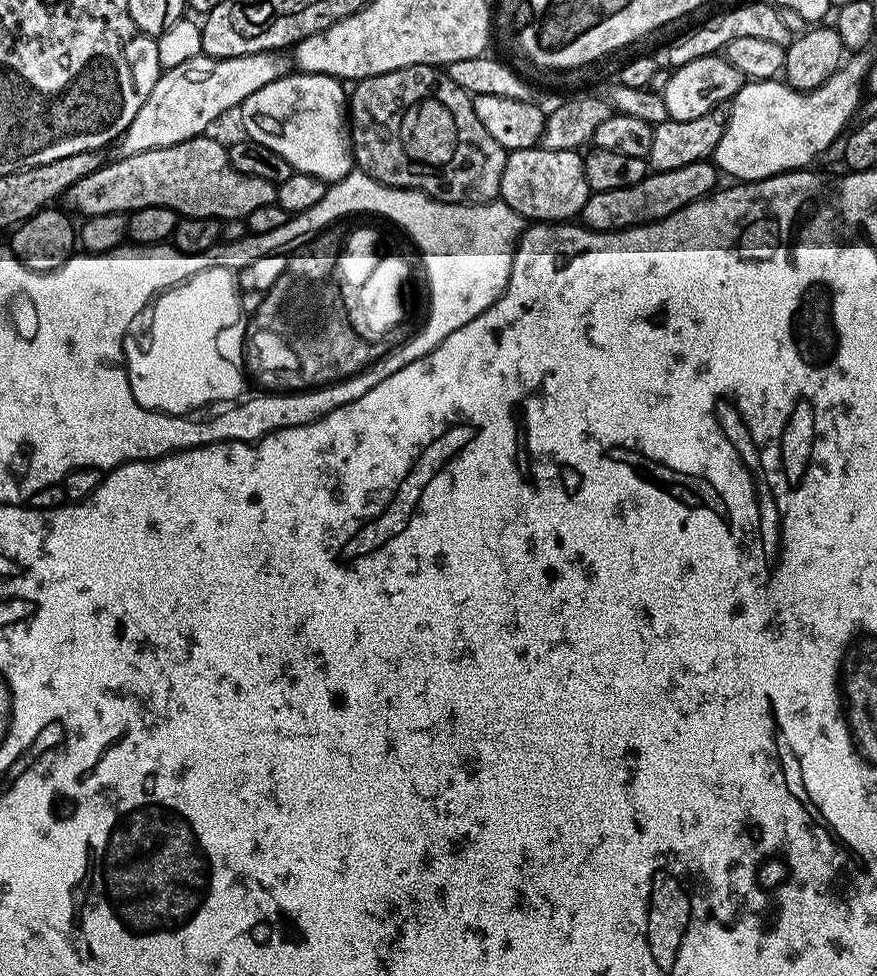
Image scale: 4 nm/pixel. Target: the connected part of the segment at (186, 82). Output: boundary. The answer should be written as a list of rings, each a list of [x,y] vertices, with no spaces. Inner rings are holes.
[[[259,52],[238,58],[219,60],[203,54],[181,62],[179,66],[161,71],[154,90],[142,102],[142,110],[134,114],[134,122],[118,141],[119,150],[125,156],[133,156],[146,150],[174,146],[195,136],[203,136],[223,112],[239,109],[240,103],[254,90],[262,90],[270,82],[289,75],[290,60],[284,54]]]

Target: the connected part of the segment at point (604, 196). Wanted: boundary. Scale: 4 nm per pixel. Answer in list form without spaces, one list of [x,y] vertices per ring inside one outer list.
[[[708,160],[690,162],[690,166],[678,166],[678,170],[669,172],[652,172],[642,178],[642,182],[634,182],[634,186],[622,186],[622,190],[592,192],[586,206],[582,206],[579,219],[585,228],[593,228],[595,232],[621,232],[643,224],[653,224],[711,196],[718,188],[716,176],[718,169],[715,163]]]

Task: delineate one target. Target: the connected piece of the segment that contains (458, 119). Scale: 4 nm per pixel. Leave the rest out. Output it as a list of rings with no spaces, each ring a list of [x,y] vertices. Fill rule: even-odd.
[[[430,64],[418,66],[406,66],[398,70],[390,70],[386,74],[368,76],[360,81],[358,90],[350,100],[350,139],[352,141],[352,155],[354,164],[359,171],[366,173],[370,178],[377,180],[379,184],[385,184],[388,188],[407,188],[414,192],[423,192],[425,196],[431,196],[433,200],[443,200],[445,204],[490,204],[499,197],[502,186],[502,170],[506,170],[506,158],[509,149],[501,144],[478,122],[478,114],[474,114],[472,96],[450,79],[447,71]]]

